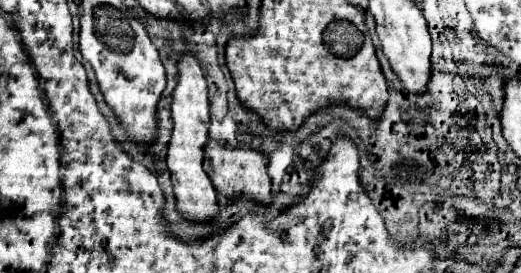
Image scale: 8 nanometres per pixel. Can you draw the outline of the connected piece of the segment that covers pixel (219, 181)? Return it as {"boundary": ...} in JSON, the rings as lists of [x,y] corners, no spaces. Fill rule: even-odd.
{"boundary":[[[210,137],[204,147],[204,171],[208,173],[208,177],[212,177],[214,187],[228,199],[236,197],[240,193],[244,193],[264,205],[270,203],[270,199],[272,199],[272,181],[266,171],[266,155],[262,151],[250,147],[248,143],[238,143],[236,147],[230,147],[228,143],[216,141]]]}

